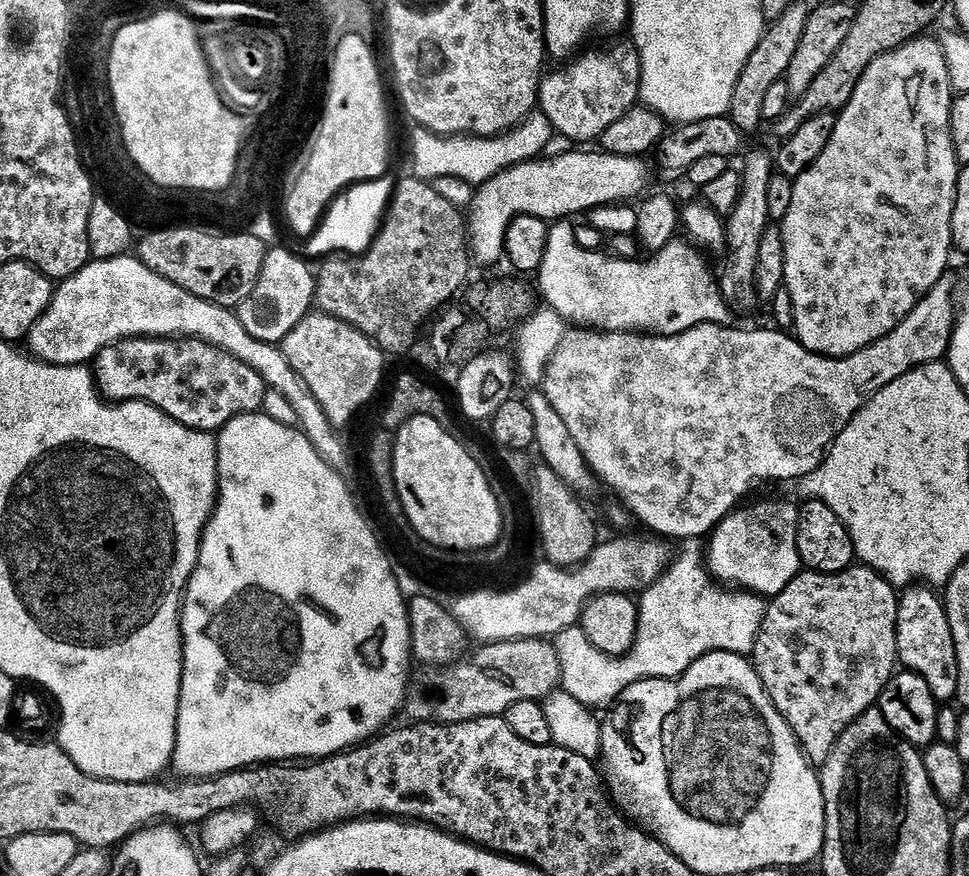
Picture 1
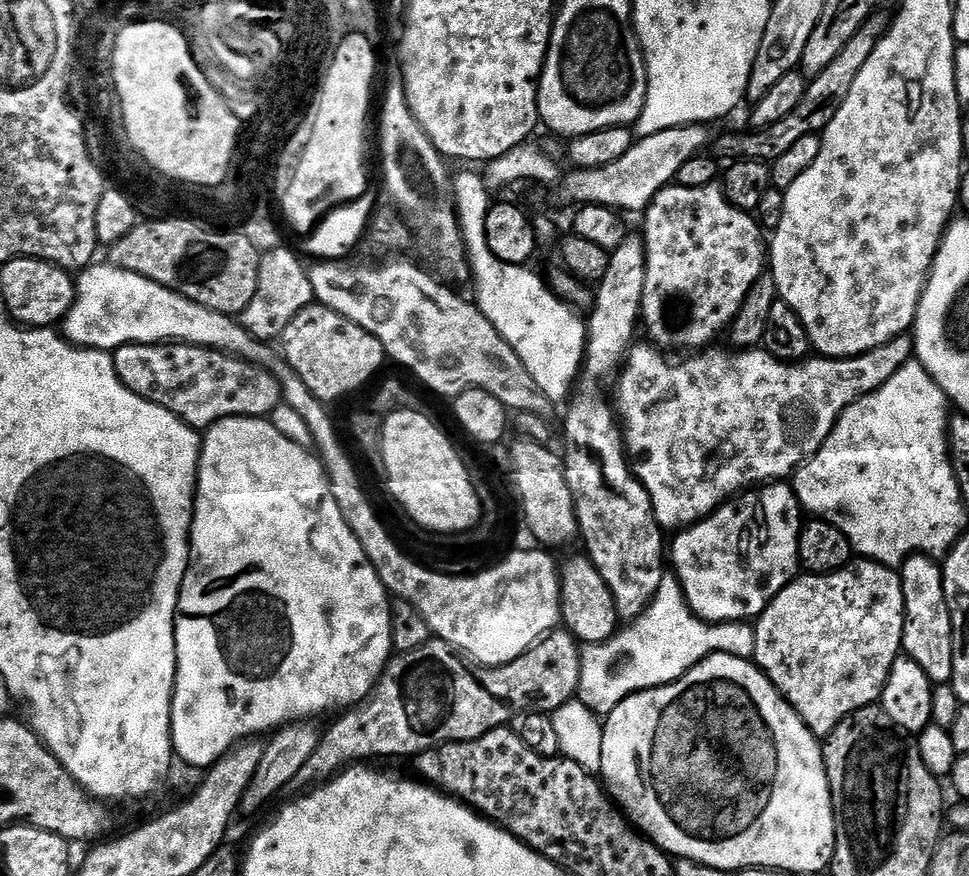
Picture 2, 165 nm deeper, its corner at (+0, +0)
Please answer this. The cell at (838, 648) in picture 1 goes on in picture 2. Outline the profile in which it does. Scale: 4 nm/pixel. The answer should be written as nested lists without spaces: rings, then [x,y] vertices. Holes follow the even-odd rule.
[[[867,558],[857,559],[847,568],[831,572],[828,576],[817,576],[815,574],[804,574],[786,585],[775,598],[770,606],[755,621],[756,629],[756,651],[754,663],[761,672],[768,675],[768,681],[776,687],[786,698],[786,702],[806,722],[806,726],[818,738],[826,738],[842,721],[850,714],[854,714],[863,708],[873,707],[883,697],[884,687],[888,681],[890,670],[894,666],[897,656],[901,655],[904,646],[904,626],[906,617],[904,614],[904,595],[902,594],[902,582],[897,569],[887,568],[884,564],[878,564]]]

